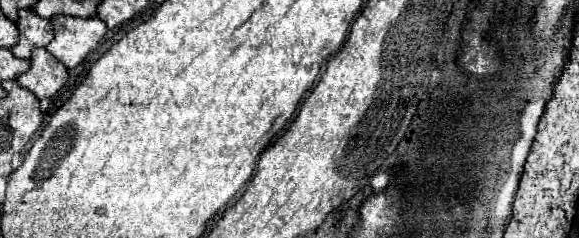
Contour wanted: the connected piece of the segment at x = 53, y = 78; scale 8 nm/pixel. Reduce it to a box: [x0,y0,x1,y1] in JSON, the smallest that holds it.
[16,49,68,99]

